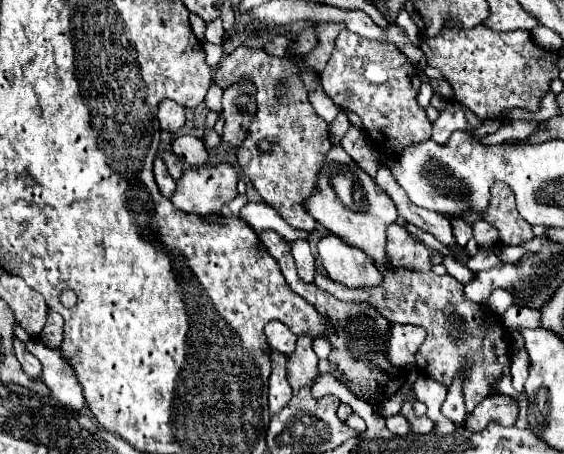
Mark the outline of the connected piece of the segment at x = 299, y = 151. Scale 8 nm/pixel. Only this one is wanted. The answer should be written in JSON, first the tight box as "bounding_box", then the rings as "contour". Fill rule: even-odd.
{"bounding_box":[213,47,331,231],"contour":[[[239,47],[219,63],[213,75],[215,83],[221,89],[227,89],[227,85],[233,85],[243,77],[253,79],[257,85],[257,113],[251,121],[247,139],[239,145],[239,149],[235,149],[237,163],[243,169],[243,173],[251,179],[251,185],[257,189],[263,201],[271,205],[293,229],[313,231],[317,223],[307,213],[305,203],[317,191],[317,175],[321,171],[325,155],[331,149],[327,123],[311,107],[307,99],[307,89],[299,85],[299,77],[291,61],[271,57],[265,51],[259,51],[257,47]],[[257,53],[259,61],[255,61]],[[279,79],[287,79],[293,87],[283,97],[275,97],[275,83]],[[267,137],[279,141],[275,141],[275,149],[265,155],[259,153],[257,141]]]}

